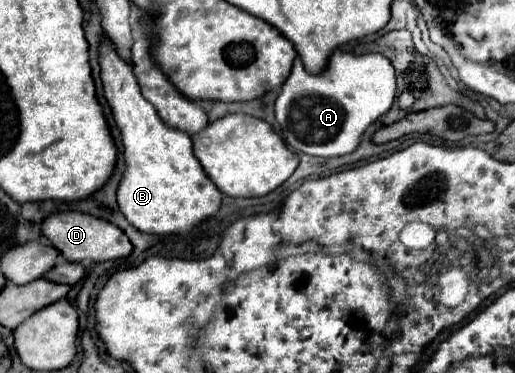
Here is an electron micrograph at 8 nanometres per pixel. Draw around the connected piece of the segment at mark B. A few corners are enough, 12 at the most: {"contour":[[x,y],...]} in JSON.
{"contour":[[99,47],[125,147],[121,213],[189,233],[219,211],[191,137],[163,125],[133,67]]}

